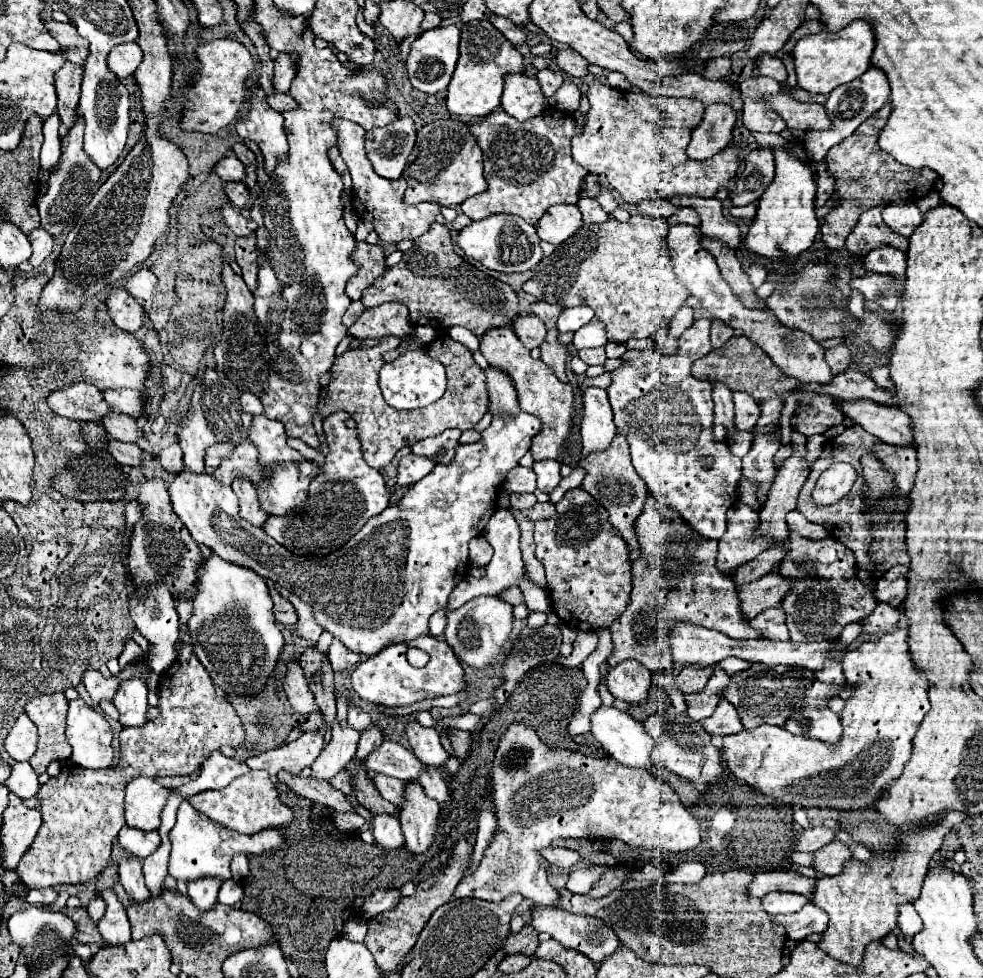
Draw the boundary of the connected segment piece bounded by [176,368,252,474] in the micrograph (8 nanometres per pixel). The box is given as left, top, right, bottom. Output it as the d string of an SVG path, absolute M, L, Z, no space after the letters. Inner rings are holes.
M204 368L204 374L198 376L190 410L176 428L178 442L184 452L184 464L190 472L204 474L204 452L208 446L228 440L236 444L246 440L246 430L250 428L252 416L242 410L238 398L240 398L238 388L224 376L224 372L218 372L214 368Z

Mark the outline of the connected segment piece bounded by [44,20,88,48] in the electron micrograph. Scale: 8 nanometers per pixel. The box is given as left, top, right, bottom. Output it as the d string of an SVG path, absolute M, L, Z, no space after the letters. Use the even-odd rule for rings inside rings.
M44 20L44 28L48 28L50 36L56 38L62 48L70 48L70 46L88 48L88 40L84 40L72 24L62 24L62 22L54 22L54 20Z

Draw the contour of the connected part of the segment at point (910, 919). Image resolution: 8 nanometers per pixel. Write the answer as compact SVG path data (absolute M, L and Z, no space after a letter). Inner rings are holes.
M900 904L898 910L898 928L906 936L914 936L916 932L922 930L922 920L918 912L912 908L912 904Z

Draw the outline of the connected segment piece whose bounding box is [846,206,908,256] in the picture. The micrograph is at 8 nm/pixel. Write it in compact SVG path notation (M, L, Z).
M876 206L870 208L868 212L864 212L856 224L856 228L852 230L852 234L846 240L846 248L856 254L856 256L864 256L874 248L880 246L892 246L898 248L902 252L908 250L908 238L892 232L884 220L882 220L882 208L884 206Z

